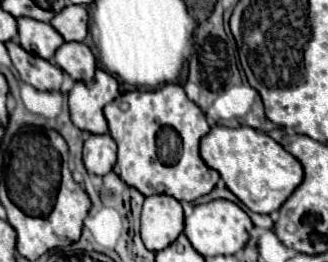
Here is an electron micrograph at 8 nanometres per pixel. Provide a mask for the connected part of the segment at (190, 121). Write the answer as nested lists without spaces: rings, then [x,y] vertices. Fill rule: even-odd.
[[[165,84],[147,92],[125,92],[105,106],[105,118],[109,122],[109,134],[119,146],[117,174],[143,196],[169,194],[177,200],[193,202],[215,188],[219,172],[209,168],[199,156],[199,140],[209,132],[209,124],[203,110],[187,98],[179,84]],[[165,126],[173,128],[181,138],[181,152],[175,164],[163,164],[157,156],[157,134]]]

